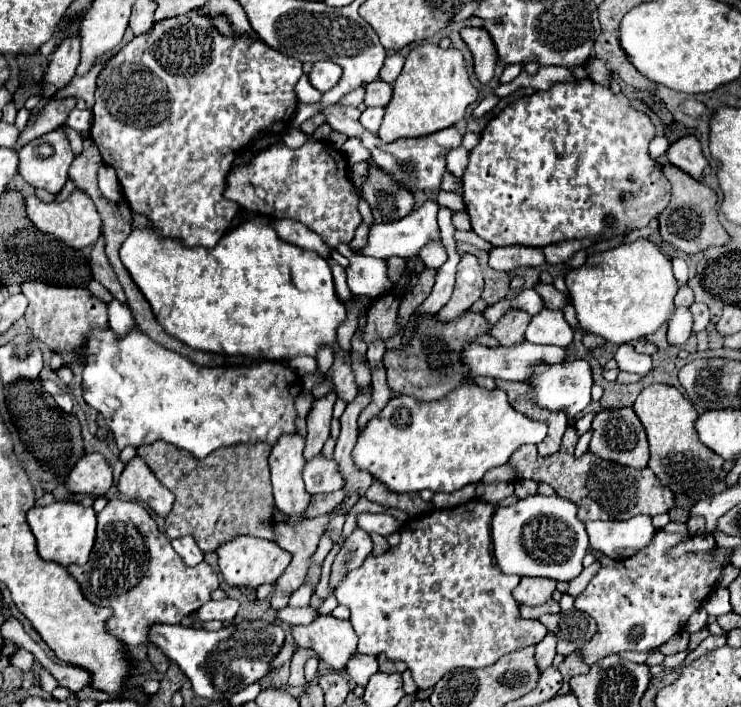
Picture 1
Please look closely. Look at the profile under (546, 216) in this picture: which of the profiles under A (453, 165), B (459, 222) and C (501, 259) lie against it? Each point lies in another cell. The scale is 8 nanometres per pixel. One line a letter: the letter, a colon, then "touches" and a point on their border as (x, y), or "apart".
A: touches (466, 164)
B: touches (469, 219)
C: touches (519, 243)

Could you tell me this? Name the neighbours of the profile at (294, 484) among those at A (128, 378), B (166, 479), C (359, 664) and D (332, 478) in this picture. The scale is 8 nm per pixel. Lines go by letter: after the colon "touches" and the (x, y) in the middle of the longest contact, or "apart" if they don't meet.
A: touches (282, 434)
B: touches (270, 478)
C: apart
D: touches (303, 481)

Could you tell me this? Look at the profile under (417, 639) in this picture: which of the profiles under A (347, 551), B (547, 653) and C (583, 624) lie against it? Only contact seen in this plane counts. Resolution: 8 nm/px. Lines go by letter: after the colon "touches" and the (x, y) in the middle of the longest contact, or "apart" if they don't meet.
A: touches (353, 569)
B: touches (541, 639)
C: touches (543, 624)

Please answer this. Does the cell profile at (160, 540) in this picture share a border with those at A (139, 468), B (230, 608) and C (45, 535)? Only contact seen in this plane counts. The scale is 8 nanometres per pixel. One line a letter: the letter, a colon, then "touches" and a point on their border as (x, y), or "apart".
A: touches (134, 501)
B: touches (204, 603)
C: touches (92, 546)

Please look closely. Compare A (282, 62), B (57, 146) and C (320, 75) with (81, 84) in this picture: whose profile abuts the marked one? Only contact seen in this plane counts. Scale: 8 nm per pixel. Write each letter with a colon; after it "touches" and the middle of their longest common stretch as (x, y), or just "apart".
A: touches (96, 85)
B: apart
C: apart

